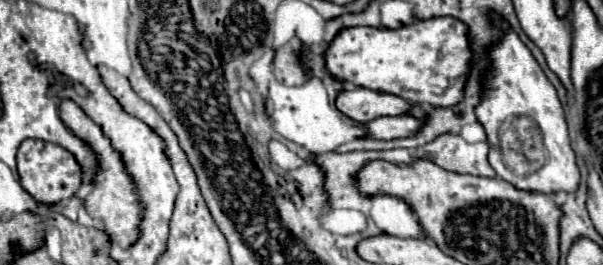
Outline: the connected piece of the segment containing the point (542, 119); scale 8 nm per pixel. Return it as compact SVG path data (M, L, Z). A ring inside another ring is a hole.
M498 19L496 25L504 31L504 37L490 49L492 65L490 65L488 75L484 79L482 103L476 107L476 117L482 123L482 127L486 129L488 143L490 143L490 155L488 155L490 165L504 181L512 183L518 189L534 191L534 193L548 193L548 195L558 193L558 191L574 193L574 191L578 191L578 185L580 185L580 169L576 163L576 153L570 147L568 123L566 123L558 93L556 93L554 85L548 81L548 77L544 75L544 71L540 69L540 65L536 63L536 59L532 57L530 49L506 25L506 21ZM508 117L532 117L544 135L544 145L550 147L550 157L548 157L546 165L528 177L514 175L502 163L500 145L498 145L498 129Z

